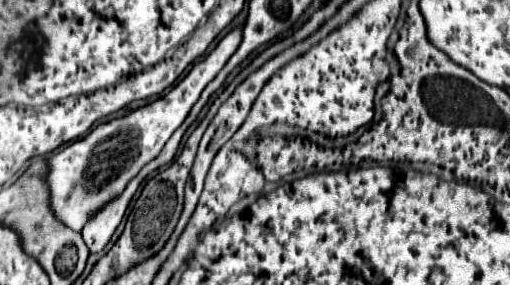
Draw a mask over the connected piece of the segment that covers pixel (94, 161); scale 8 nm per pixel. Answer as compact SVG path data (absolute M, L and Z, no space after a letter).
M235 28L163 98L139 110L133 110L129 116L99 124L85 138L75 140L59 154L53 154L49 158L49 172L45 172L45 184L49 188L49 202L57 222L75 232L81 232L93 214L97 214L105 204L119 198L125 186L139 174L139 170L159 156L165 142L183 124L205 86L221 72L221 68L237 50L239 42L241 28Z

